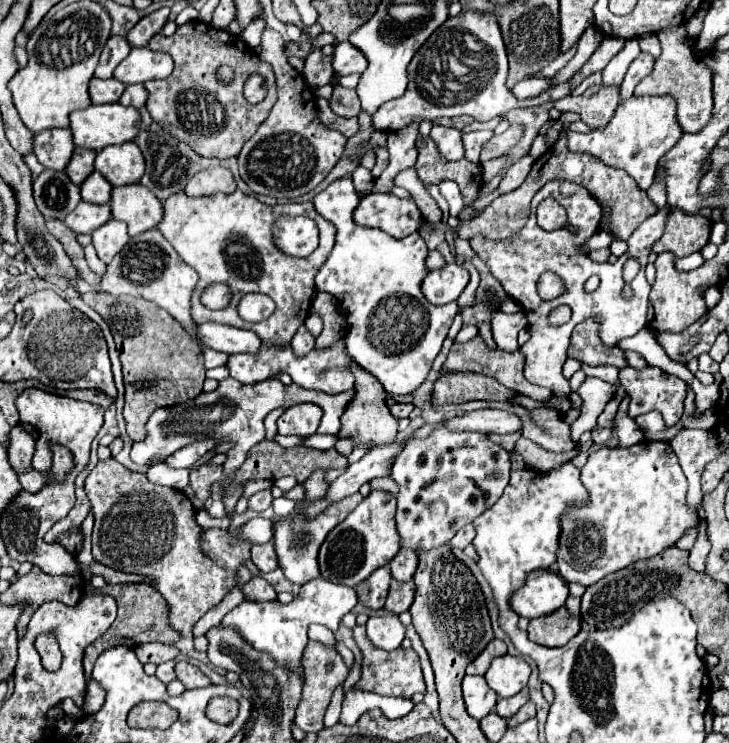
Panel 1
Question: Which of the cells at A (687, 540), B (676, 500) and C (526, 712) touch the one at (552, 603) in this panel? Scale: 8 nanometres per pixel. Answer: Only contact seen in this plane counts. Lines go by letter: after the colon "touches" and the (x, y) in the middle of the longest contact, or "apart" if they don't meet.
A: apart
B: touches (561, 576)
C: apart

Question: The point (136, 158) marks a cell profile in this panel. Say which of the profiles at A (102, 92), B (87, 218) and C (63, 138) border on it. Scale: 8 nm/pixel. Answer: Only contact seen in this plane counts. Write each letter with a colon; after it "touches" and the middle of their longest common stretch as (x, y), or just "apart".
A: apart
B: apart
C: apart

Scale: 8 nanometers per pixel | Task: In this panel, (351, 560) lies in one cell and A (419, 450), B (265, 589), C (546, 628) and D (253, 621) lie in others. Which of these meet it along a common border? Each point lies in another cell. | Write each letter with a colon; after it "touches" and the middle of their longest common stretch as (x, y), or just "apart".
A: touches (395, 522)
B: apart
C: apart
D: touches (336, 582)

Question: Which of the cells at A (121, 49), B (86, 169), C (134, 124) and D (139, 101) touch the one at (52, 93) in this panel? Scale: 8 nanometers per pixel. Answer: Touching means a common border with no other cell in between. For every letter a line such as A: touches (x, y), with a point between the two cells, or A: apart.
A: touches (100, 55)
B: apart
C: touches (75, 110)
D: apart

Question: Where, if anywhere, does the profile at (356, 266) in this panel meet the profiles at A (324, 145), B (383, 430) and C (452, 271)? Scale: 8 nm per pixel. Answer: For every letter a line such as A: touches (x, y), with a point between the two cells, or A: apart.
A: touches (330, 184)
B: touches (372, 374)
C: touches (428, 299)

